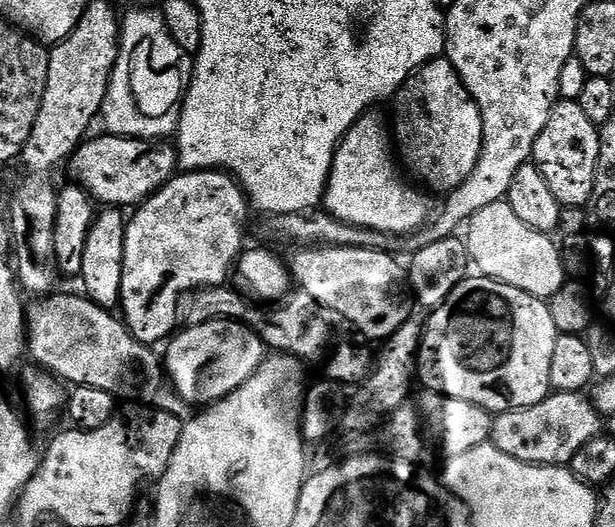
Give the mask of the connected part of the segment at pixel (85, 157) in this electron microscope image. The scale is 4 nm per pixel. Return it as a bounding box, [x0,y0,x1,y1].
[69,136,177,207]

